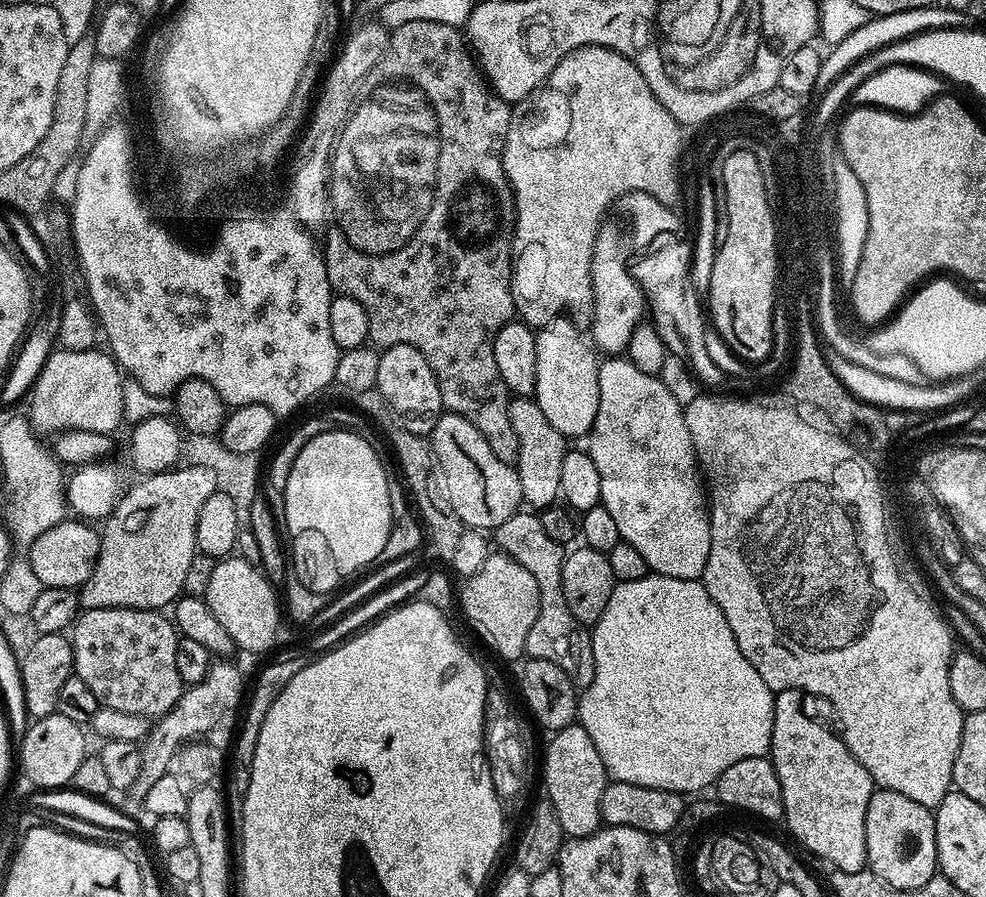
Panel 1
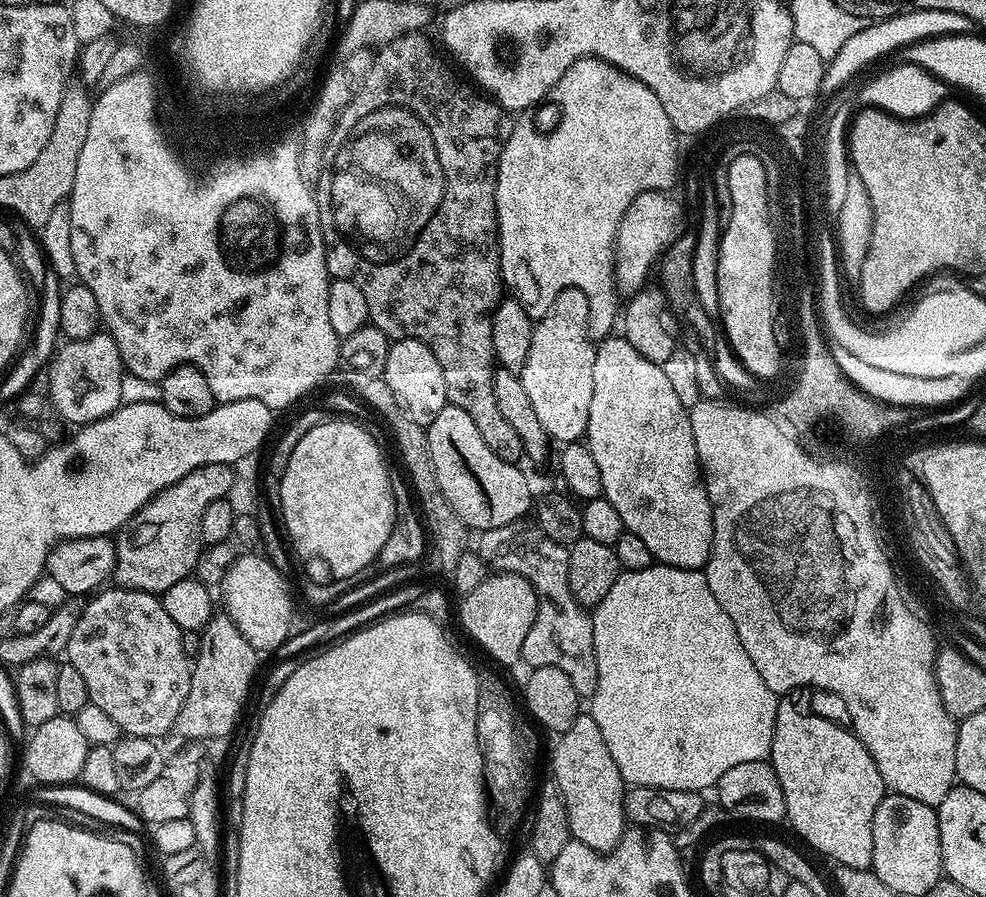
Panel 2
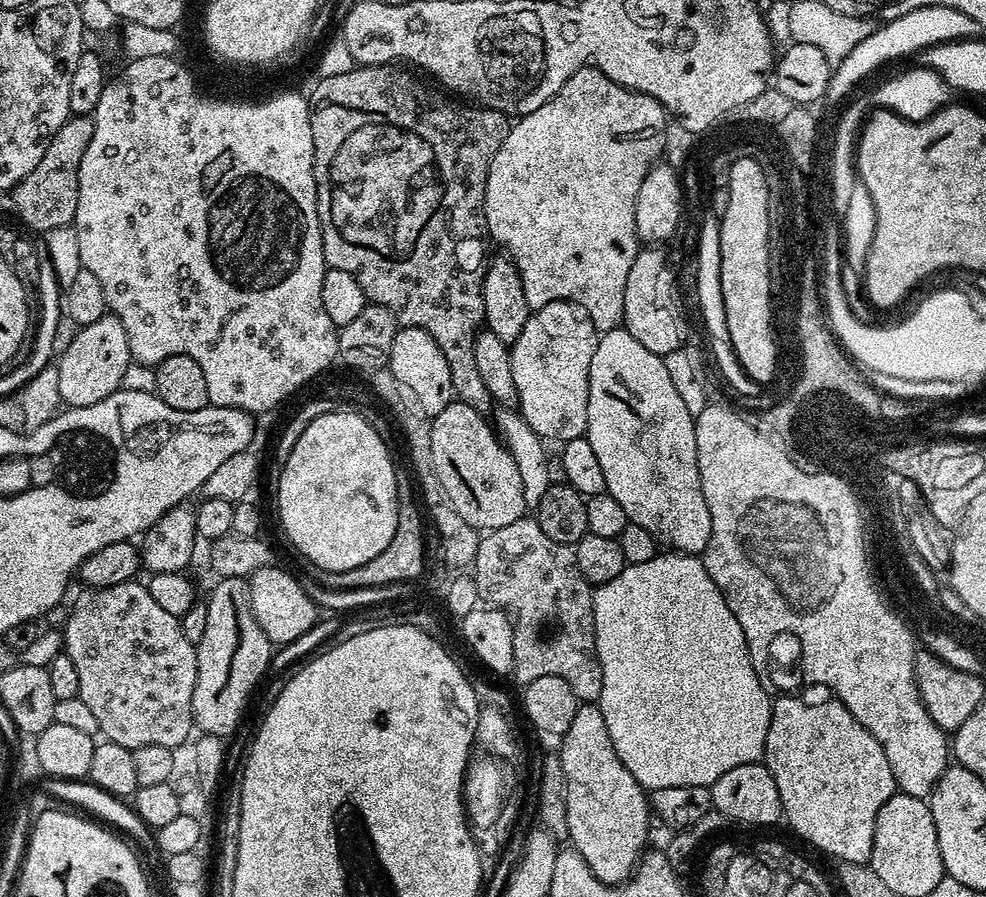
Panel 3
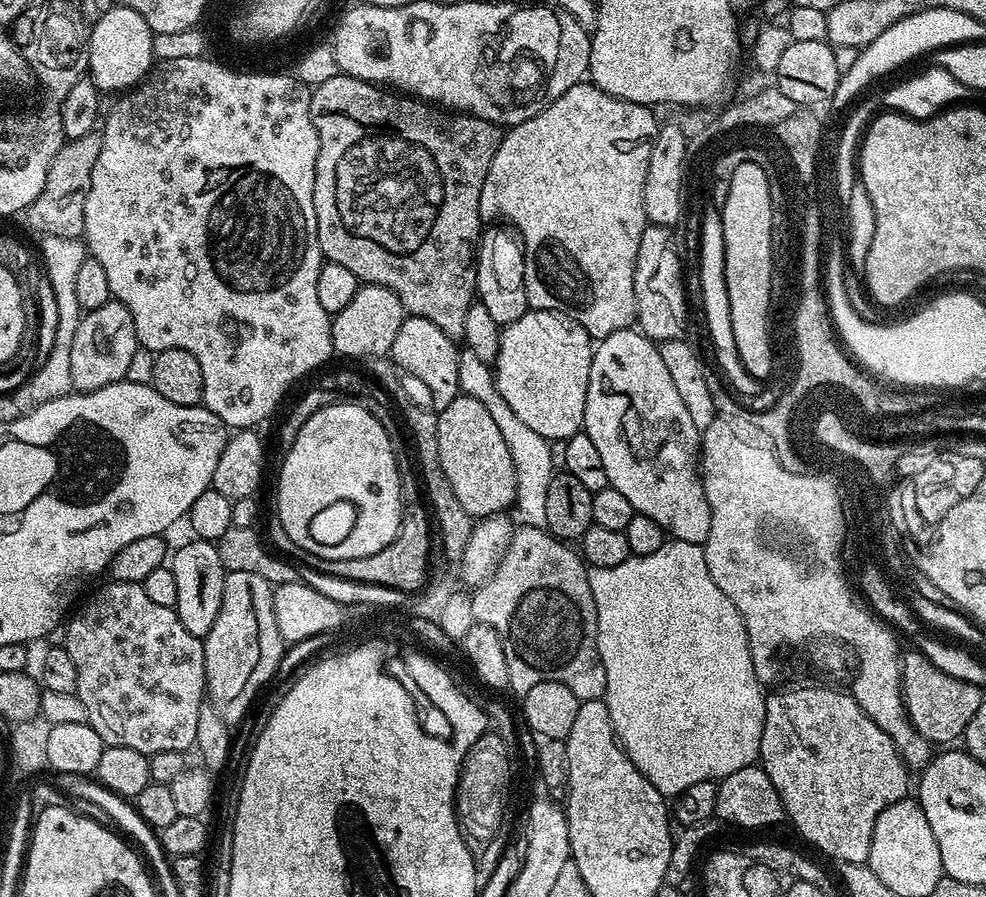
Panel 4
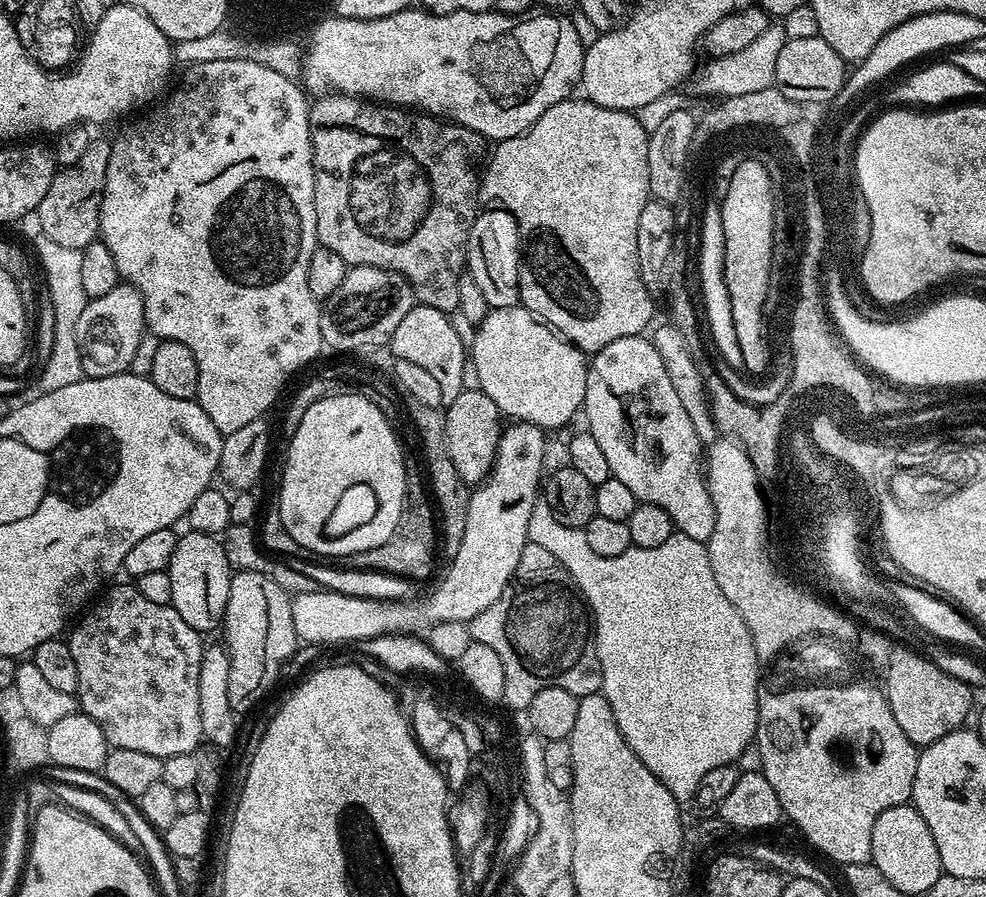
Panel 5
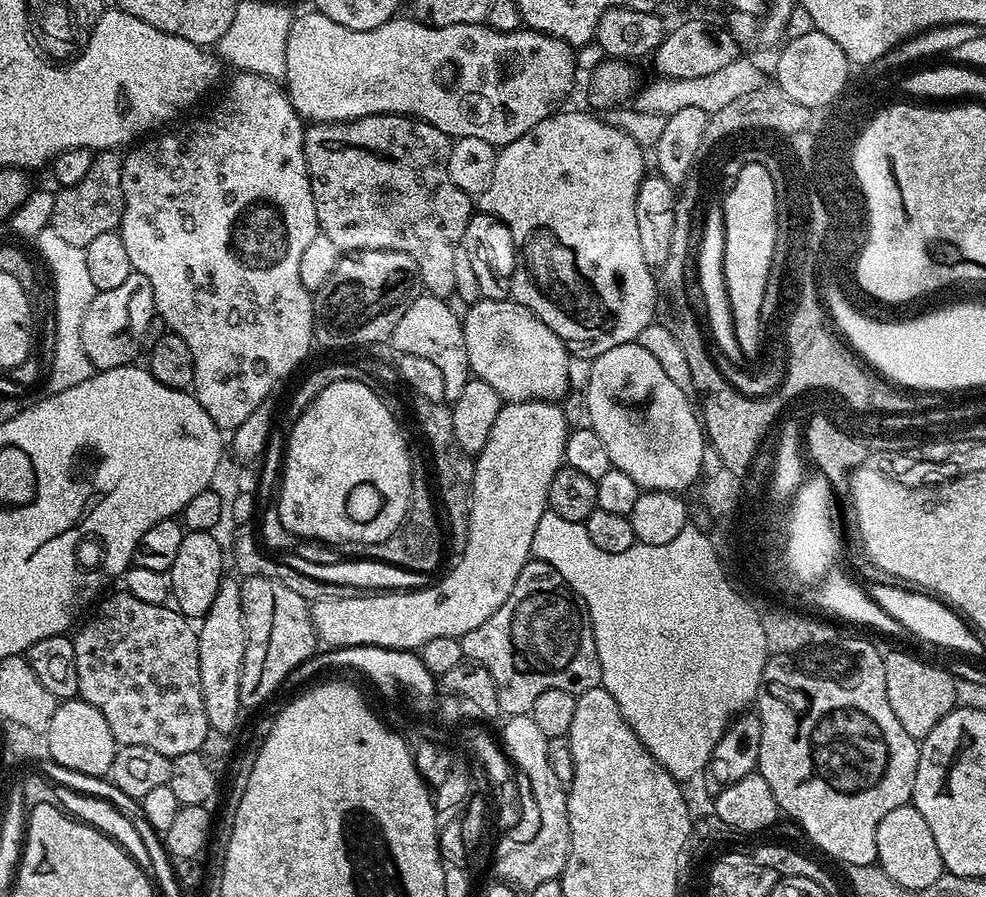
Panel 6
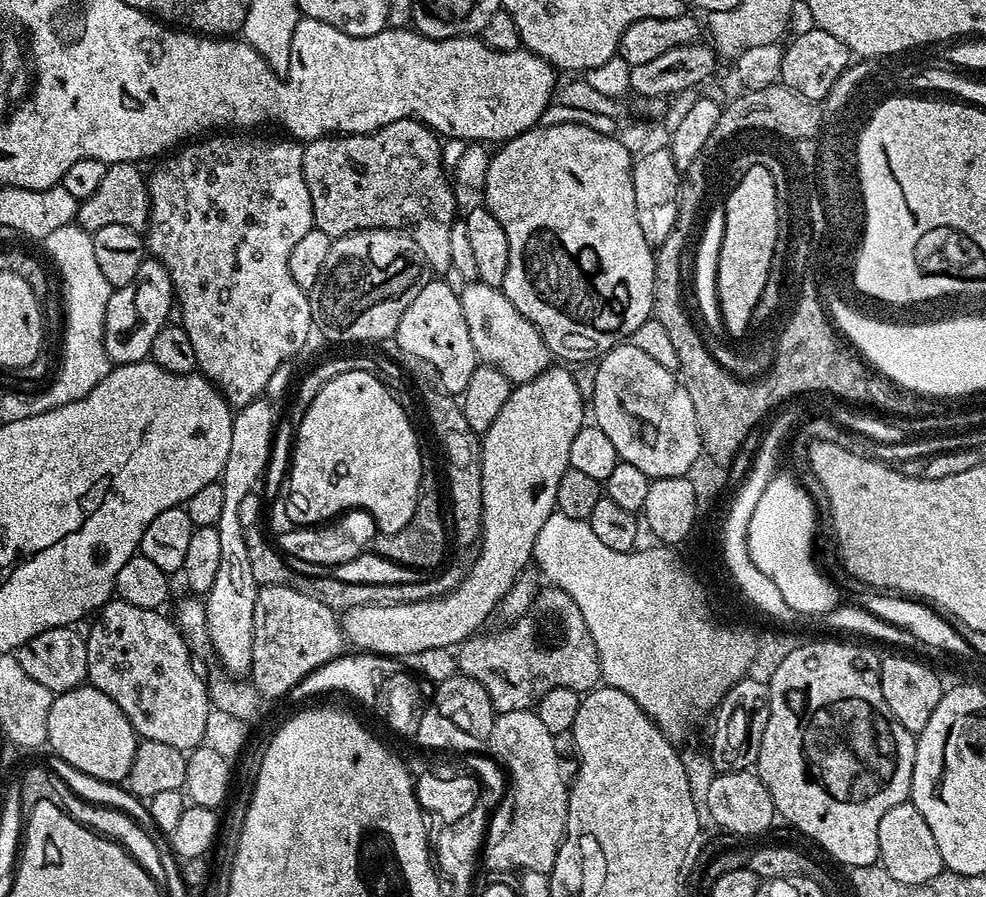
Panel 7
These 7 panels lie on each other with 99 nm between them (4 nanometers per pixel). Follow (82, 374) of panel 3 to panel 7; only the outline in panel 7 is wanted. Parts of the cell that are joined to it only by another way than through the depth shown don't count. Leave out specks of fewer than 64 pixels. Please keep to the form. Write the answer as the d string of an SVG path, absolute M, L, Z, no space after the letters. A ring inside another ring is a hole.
M146 258L138 266L138 274L126 282L126 286L115 289L106 306L104 319L104 345L113 365L138 364L149 359L148 351L154 342L154 334L169 323L174 312L174 293L170 274L159 260Z

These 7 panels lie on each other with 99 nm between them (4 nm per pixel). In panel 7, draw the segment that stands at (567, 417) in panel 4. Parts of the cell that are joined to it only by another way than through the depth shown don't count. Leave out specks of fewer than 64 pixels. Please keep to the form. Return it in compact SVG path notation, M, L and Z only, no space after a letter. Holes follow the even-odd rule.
M468 282L459 293L462 314L466 314L466 330L470 330L470 342L474 342L477 357L483 363L497 368L513 385L525 384L546 371L550 353L540 331L534 327L506 298L500 288L479 282Z

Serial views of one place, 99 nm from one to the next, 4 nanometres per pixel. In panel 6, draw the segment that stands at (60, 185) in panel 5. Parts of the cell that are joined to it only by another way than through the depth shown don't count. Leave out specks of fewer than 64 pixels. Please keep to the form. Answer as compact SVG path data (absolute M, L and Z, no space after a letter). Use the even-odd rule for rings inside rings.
M100 150L93 155L92 165L86 178L69 188L60 188L55 193L54 214L50 227L73 246L85 249L101 234L115 232L120 227L124 213L122 194L122 166L124 156L116 150Z

